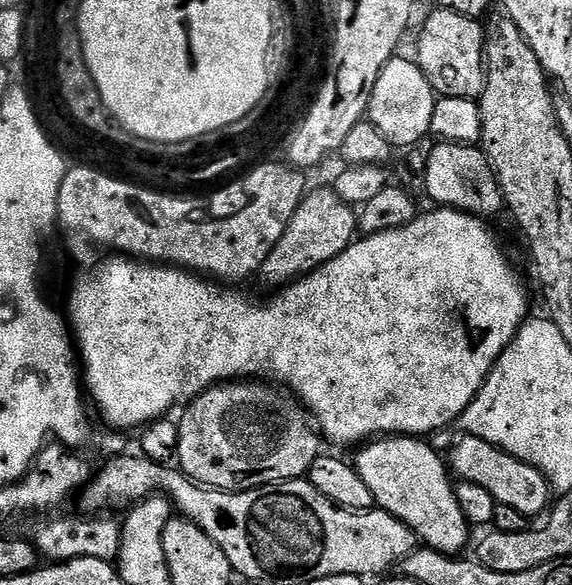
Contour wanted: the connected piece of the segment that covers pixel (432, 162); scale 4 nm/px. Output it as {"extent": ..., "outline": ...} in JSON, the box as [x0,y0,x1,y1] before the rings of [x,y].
{"extent":[424,142,505,220],"outline":[[[439,142],[427,154],[427,174],[424,176],[425,194],[439,208],[463,210],[491,220],[494,214],[504,213],[505,203],[495,169],[478,145],[466,146],[456,142]]]}

